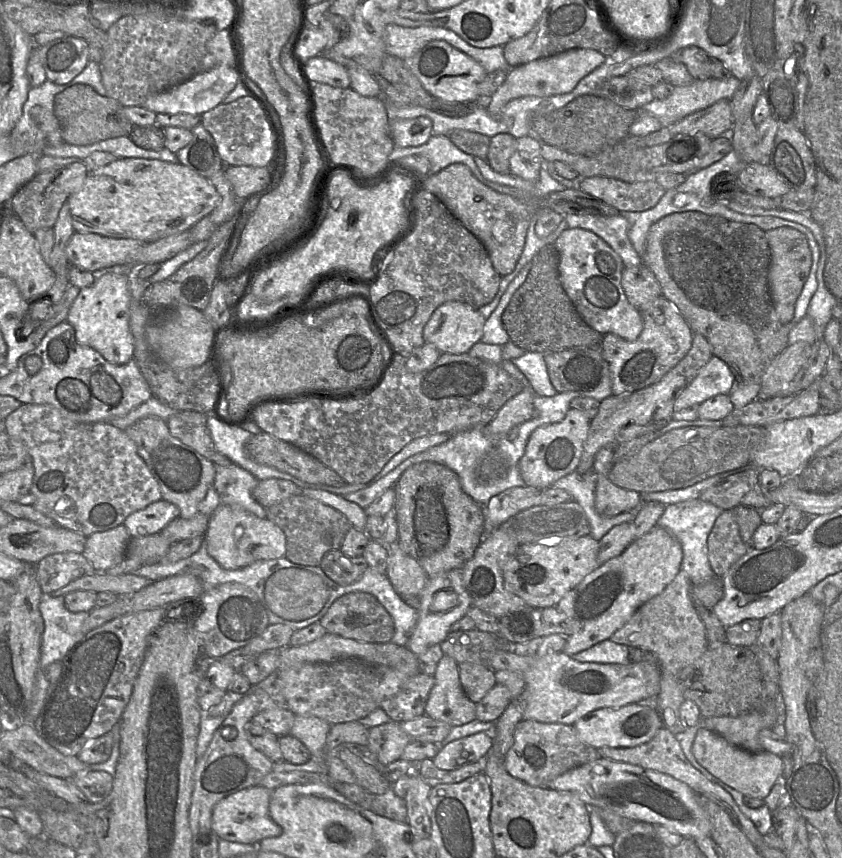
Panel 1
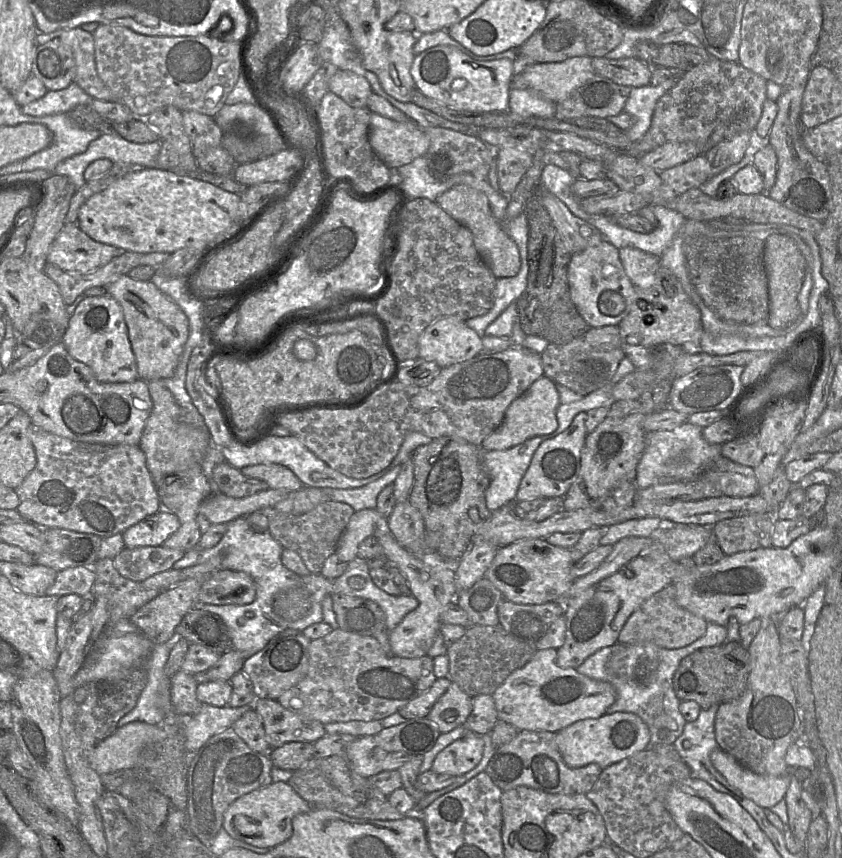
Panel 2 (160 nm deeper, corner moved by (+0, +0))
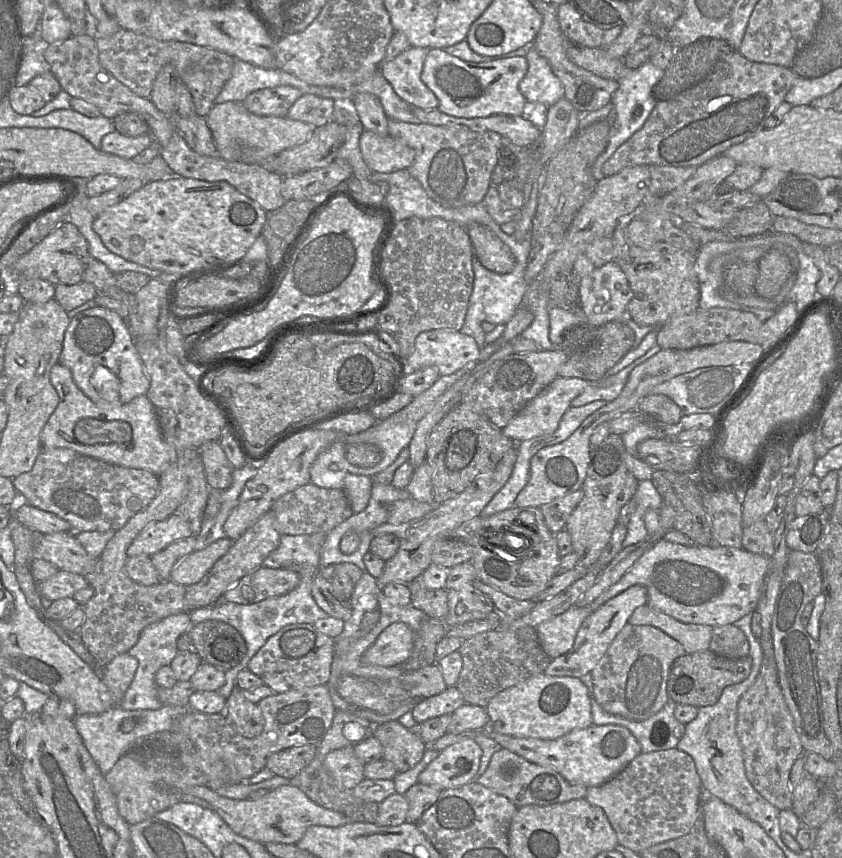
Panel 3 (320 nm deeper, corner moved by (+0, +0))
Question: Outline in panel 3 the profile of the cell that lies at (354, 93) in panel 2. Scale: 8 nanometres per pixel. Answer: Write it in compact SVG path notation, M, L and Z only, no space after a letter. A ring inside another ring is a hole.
M361 92L352 98L352 102L364 130L372 131L380 136L389 135L389 119L380 100L375 95Z

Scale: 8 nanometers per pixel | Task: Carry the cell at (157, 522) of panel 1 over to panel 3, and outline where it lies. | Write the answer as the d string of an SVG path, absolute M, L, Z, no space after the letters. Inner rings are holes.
M175 512L165 520L154 522L143 529L128 547L127 555L152 556L171 543L192 535L189 523Z

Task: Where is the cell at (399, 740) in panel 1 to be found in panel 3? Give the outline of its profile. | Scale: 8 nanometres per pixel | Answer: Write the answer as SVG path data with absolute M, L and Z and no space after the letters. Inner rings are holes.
M351 746L330 752L324 766L339 788L352 790L364 779L364 766Z

